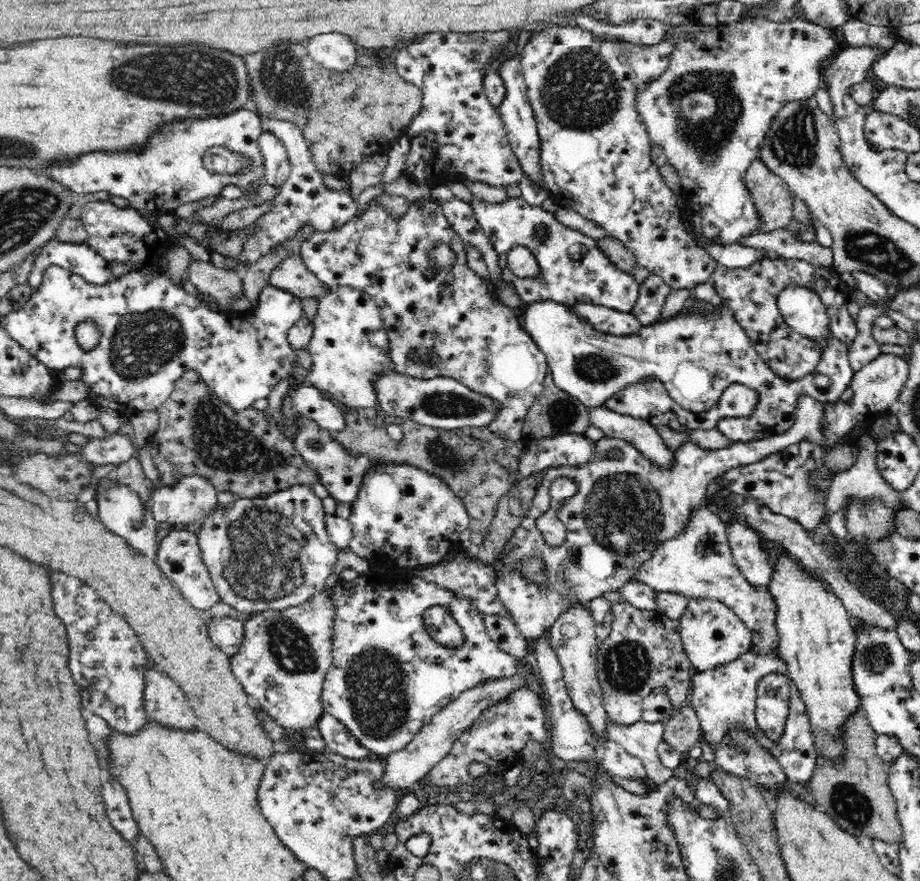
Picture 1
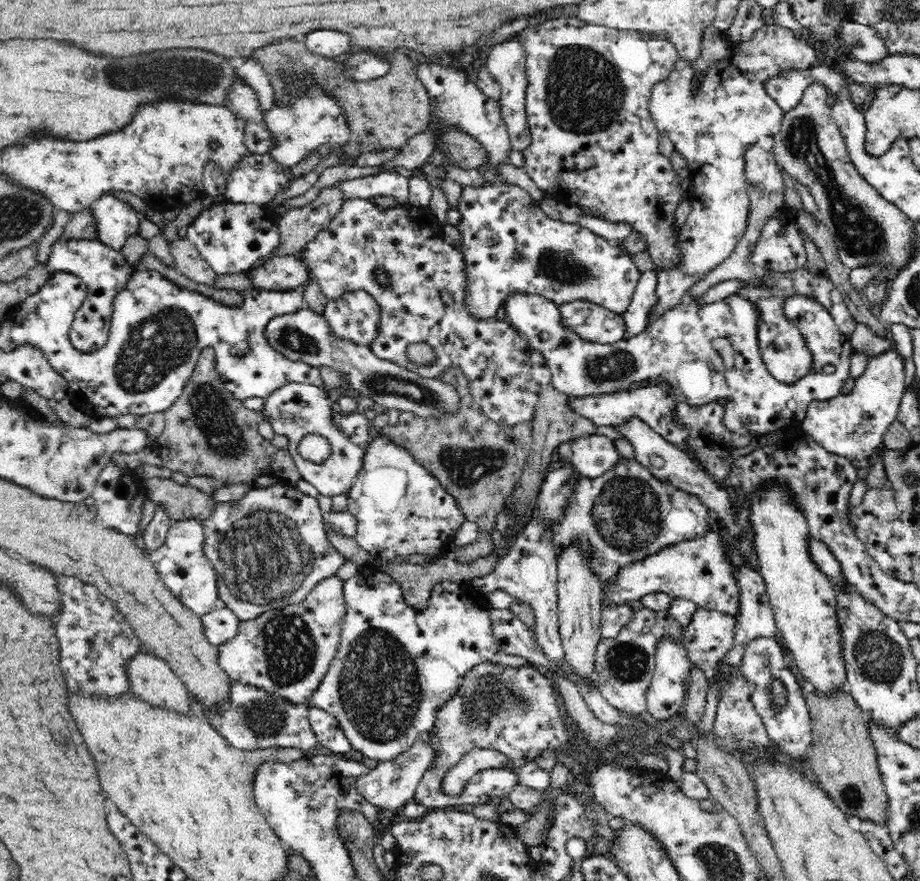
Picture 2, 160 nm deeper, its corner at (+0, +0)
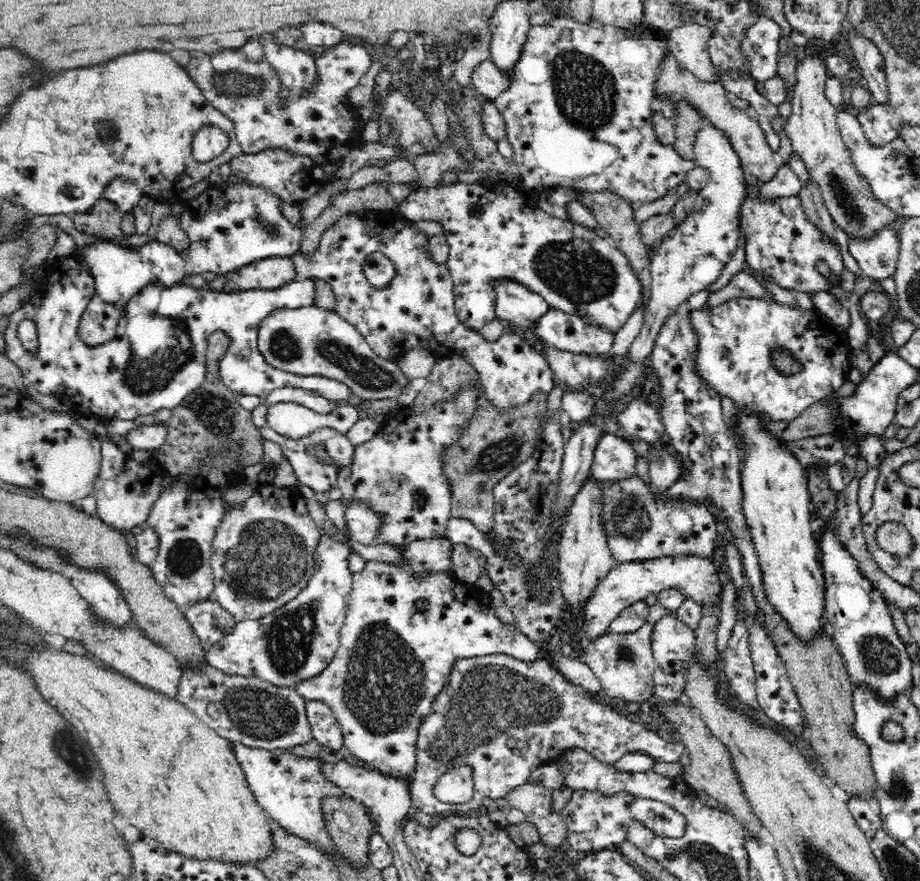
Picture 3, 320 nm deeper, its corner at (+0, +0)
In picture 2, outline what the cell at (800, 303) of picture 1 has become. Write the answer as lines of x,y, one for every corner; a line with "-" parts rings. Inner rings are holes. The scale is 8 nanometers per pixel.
809,292
790,294
782,305
784,315
797,326
814,356
811,372
792,384
778,381
765,367
756,340
754,305
738,295
710,304
697,300
681,302
658,315
640,334
610,344
582,338
564,323
558,303
546,297
510,297
504,307
509,322
543,356
551,370
551,383
560,392
574,399
597,397
626,391
634,382
656,378
664,380
678,403
695,409
729,396
731,401
725,406
722,425
736,437
790,430
805,419
811,402
840,395
846,380
851,378
850,359
855,350
850,337
839,332
827,307
-
716,338
724,338
732,346
734,364
730,370
722,370
724,360
712,346

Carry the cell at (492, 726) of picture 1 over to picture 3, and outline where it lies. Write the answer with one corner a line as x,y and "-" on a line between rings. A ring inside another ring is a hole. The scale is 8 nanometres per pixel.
493,654
474,658
465,658
464,660
458,660
453,666
454,672
450,673
449,681
444,689
437,694
437,697
433,702
433,712
428,717
424,718
421,724
421,730
418,733
417,738
417,765
415,768
412,782
409,784
411,803
413,809
420,809
426,814
433,815
436,818
443,816
451,816
453,813
465,813
469,810
478,810
483,807
482,800
484,798
500,799
514,790
517,786
522,786
530,780
530,774
538,768
538,766
550,764
551,762
559,761
564,751
568,749
581,749
588,752
592,757
605,763
618,762
622,756
629,753
644,753
652,758
655,758
656,762
664,761
667,763
680,762
680,757
686,754
686,747
679,742
668,743
660,737
659,733
655,733
646,729
640,722
634,722
628,719
620,709
614,711
610,706
606,706
584,689
569,681
562,672
557,672
554,668
551,668
550,660
536,660
534,662
519,661
514,657
508,657
505,654
-
466,764
472,769
475,783
475,793
469,802
464,804
446,804
433,793
434,784
438,782
438,778
445,772
448,772
451,768
458,768
459,766
466,766

